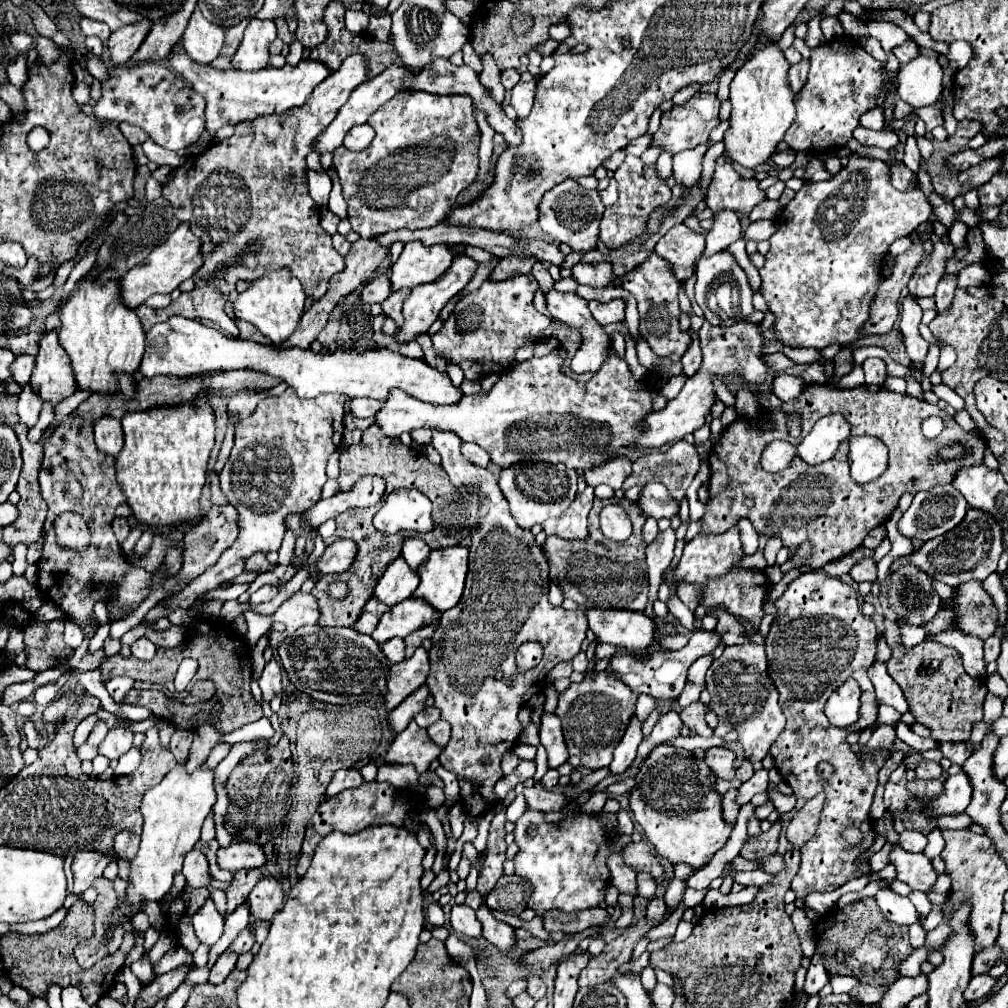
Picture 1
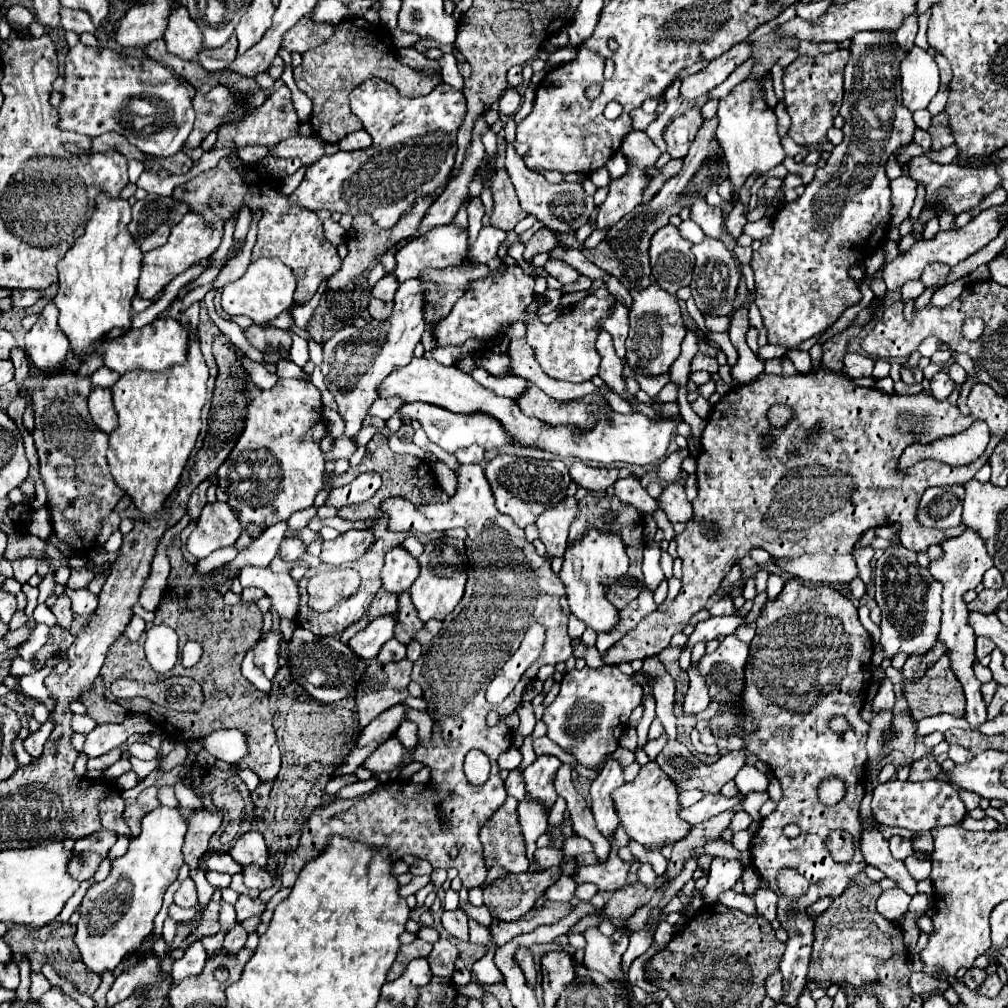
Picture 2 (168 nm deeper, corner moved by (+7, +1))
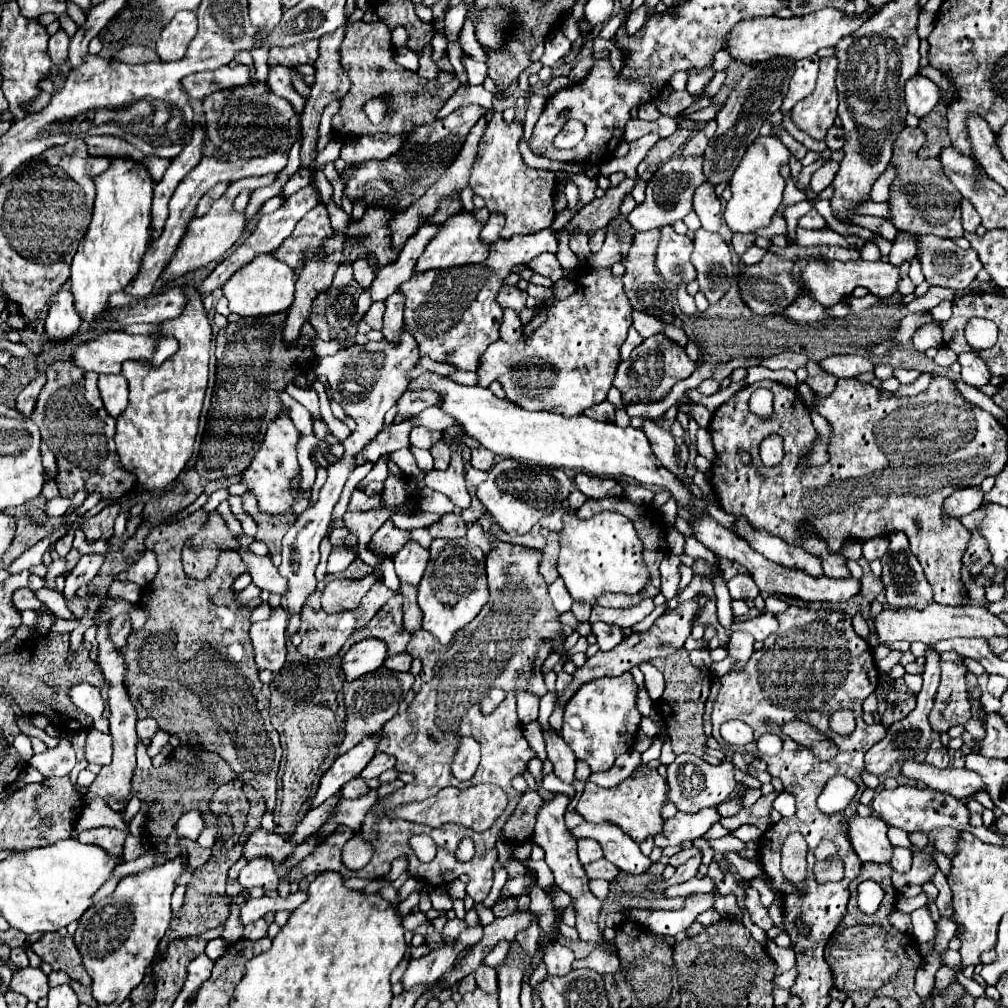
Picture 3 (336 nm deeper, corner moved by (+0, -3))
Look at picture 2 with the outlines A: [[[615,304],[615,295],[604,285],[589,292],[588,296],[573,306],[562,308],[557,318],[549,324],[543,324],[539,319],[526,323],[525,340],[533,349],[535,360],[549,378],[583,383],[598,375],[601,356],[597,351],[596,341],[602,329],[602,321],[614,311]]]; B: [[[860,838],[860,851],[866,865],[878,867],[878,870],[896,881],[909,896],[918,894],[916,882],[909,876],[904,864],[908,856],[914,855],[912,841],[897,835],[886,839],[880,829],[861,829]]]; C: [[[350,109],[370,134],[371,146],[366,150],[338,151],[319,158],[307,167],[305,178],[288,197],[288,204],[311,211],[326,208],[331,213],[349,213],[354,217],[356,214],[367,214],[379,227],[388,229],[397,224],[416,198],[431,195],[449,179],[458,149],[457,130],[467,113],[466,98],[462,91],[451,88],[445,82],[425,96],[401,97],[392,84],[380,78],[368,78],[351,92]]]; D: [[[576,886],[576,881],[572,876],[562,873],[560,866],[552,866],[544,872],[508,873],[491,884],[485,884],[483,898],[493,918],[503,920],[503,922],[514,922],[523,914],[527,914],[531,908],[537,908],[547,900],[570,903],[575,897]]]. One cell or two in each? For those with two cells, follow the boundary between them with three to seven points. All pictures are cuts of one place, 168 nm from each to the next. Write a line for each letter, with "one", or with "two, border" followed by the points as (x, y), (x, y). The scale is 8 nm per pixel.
A: one
B: two, border (888, 839), (889, 852), (896, 859), (903, 861)
C: one
D: two, border (562, 873), (534, 903), (534, 907)

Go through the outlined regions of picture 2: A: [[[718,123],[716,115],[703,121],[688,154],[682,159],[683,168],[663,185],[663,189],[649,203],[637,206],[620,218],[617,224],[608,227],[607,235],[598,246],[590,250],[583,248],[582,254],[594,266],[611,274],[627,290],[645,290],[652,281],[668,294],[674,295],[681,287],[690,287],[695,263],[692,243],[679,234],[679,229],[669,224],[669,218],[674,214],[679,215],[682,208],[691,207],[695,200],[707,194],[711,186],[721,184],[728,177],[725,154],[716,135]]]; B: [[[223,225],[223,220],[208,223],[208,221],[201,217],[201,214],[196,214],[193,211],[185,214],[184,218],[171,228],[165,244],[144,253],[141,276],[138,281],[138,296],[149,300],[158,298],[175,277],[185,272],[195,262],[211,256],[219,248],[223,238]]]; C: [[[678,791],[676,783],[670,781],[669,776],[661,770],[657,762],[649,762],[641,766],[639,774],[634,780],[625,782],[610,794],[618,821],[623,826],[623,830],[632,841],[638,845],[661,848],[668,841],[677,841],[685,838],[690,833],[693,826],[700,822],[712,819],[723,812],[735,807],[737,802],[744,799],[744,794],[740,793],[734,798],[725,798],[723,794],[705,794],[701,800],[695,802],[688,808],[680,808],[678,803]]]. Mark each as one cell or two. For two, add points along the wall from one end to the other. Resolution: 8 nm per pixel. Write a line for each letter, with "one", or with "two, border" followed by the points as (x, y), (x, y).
A: two, border (668, 224), (663, 225), (649, 241), (648, 255), (652, 280)
B: one
C: two, border (680, 809), (677, 811), (677, 815), (691, 827)

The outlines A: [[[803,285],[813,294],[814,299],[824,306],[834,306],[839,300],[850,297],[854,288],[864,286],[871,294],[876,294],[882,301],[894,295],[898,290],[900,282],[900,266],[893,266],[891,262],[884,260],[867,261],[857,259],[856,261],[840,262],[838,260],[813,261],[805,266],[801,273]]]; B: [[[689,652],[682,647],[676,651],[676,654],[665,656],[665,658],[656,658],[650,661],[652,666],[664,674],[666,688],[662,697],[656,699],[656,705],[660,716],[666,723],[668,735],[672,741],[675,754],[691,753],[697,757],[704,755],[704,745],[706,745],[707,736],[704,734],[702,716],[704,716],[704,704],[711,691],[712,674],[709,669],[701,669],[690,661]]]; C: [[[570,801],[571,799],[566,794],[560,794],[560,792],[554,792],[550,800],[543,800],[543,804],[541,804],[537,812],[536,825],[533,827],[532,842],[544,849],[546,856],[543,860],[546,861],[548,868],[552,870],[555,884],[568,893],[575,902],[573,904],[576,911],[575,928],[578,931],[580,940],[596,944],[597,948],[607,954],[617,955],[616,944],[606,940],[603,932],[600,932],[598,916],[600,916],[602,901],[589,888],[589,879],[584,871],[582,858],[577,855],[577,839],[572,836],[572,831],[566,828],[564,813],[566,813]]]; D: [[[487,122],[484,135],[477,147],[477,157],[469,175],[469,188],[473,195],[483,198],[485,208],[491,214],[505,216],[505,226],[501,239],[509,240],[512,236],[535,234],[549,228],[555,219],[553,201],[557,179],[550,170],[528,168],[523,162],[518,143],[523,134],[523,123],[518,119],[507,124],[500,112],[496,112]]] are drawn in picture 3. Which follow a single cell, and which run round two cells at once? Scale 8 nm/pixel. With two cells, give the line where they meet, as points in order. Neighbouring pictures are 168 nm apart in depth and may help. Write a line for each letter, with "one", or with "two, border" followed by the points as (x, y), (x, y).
A: one
B: one
C: one
D: one

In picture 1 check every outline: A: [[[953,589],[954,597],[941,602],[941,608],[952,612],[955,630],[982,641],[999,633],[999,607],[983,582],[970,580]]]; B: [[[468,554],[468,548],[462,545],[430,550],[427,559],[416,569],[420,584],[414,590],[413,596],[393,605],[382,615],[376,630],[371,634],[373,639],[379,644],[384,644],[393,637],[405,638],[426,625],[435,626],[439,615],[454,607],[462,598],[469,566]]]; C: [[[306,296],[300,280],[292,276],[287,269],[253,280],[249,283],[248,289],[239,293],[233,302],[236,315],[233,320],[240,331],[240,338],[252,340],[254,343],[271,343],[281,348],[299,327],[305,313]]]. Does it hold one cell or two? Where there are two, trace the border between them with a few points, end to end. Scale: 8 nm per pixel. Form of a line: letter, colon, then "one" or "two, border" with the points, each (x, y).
A: one
B: two, border (413, 596), (420, 596), (440, 613)
C: two, border (236, 318), (238, 317), (250, 322), (270, 342)

